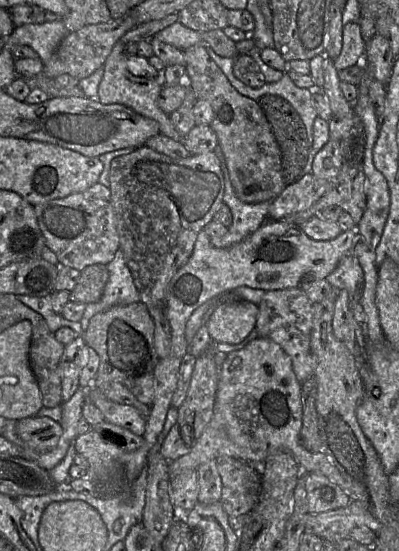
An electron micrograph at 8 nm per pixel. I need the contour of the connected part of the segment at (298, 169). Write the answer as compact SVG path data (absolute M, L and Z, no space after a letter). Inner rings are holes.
M206 45L207 52L212 60L226 75L232 86L242 95L258 101L261 106L281 150L282 176L286 185L297 182L305 174L305 165L313 145L313 126L318 116L313 101L313 90L297 87L288 72L273 83L265 83L261 87L252 88L240 81L233 73L235 58L221 57L212 48Z

